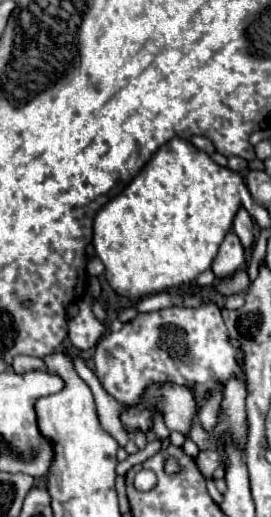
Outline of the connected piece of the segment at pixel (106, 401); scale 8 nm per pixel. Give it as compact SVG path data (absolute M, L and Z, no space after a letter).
M74 356L74 368L78 372L78 376L88 384L88 388L92 390L94 394L94 402L96 402L96 410L98 410L98 416L100 416L100 424L102 428L112 434L120 446L124 446L128 440L130 440L130 434L122 428L120 424L120 418L118 414L122 412L122 406L120 402L116 402L100 384L100 380L96 378L96 374L84 364L84 360L80 356Z

